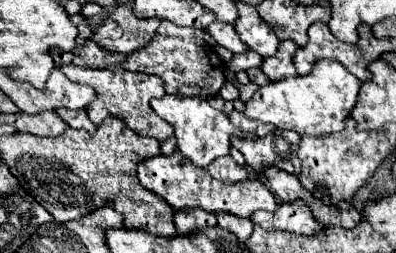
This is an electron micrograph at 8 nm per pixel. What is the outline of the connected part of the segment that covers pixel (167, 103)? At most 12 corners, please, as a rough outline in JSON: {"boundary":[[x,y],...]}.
{"boundary":[[198,97],[150,105],[174,127],[178,151],[208,167],[238,129]]}

